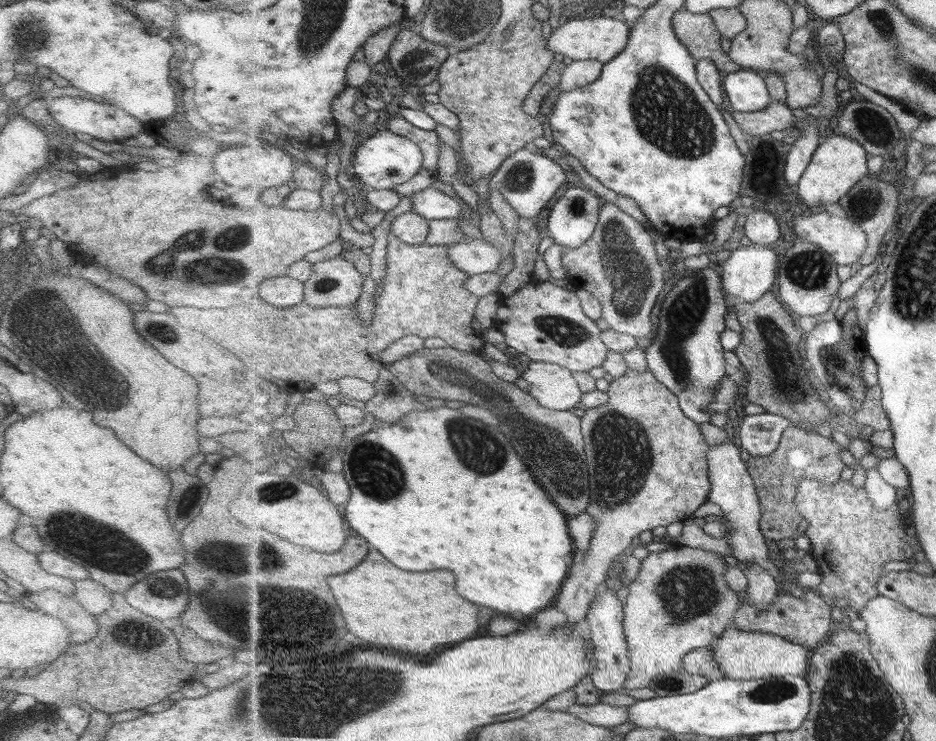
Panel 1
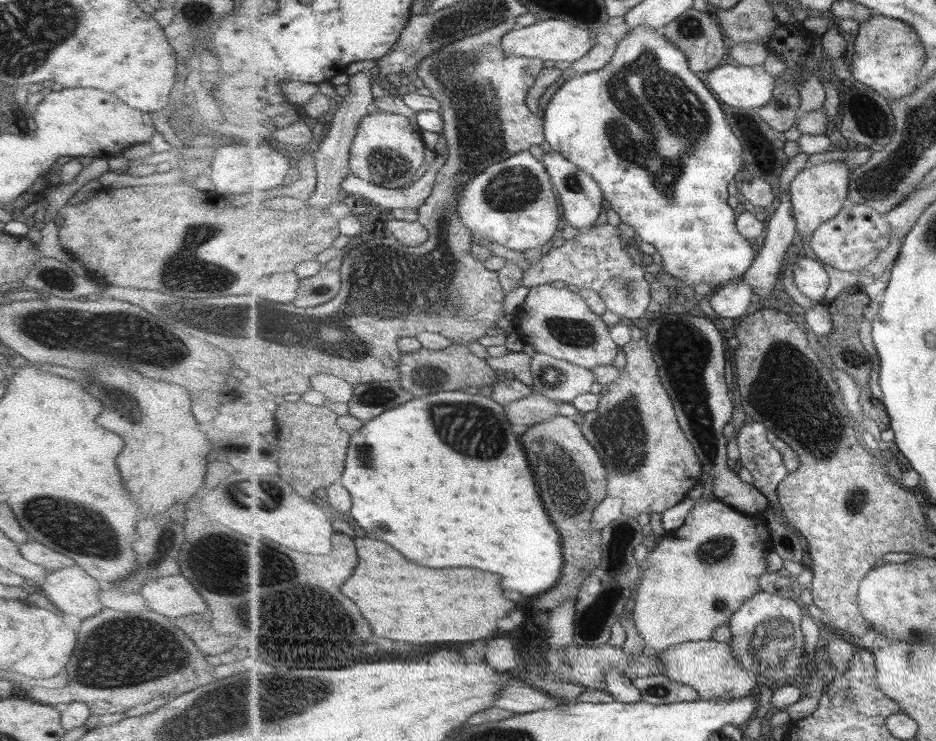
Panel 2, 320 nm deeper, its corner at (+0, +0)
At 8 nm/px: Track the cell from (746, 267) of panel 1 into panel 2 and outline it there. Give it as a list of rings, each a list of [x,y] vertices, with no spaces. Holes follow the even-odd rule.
[[[735,279],[731,283],[718,288],[714,294],[708,298],[712,310],[716,316],[721,318],[736,318],[740,321],[745,318],[747,310],[754,302],[754,292],[750,284],[741,279]]]

